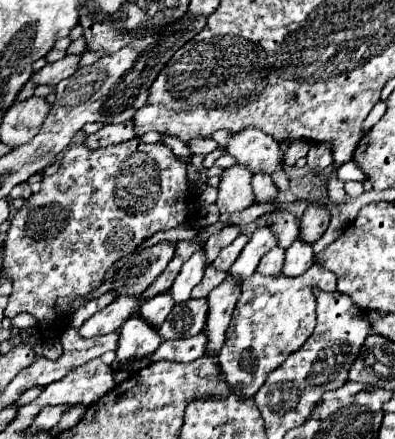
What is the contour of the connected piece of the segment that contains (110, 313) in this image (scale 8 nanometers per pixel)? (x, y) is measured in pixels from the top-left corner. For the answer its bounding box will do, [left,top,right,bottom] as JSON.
[79,297,141,337]

